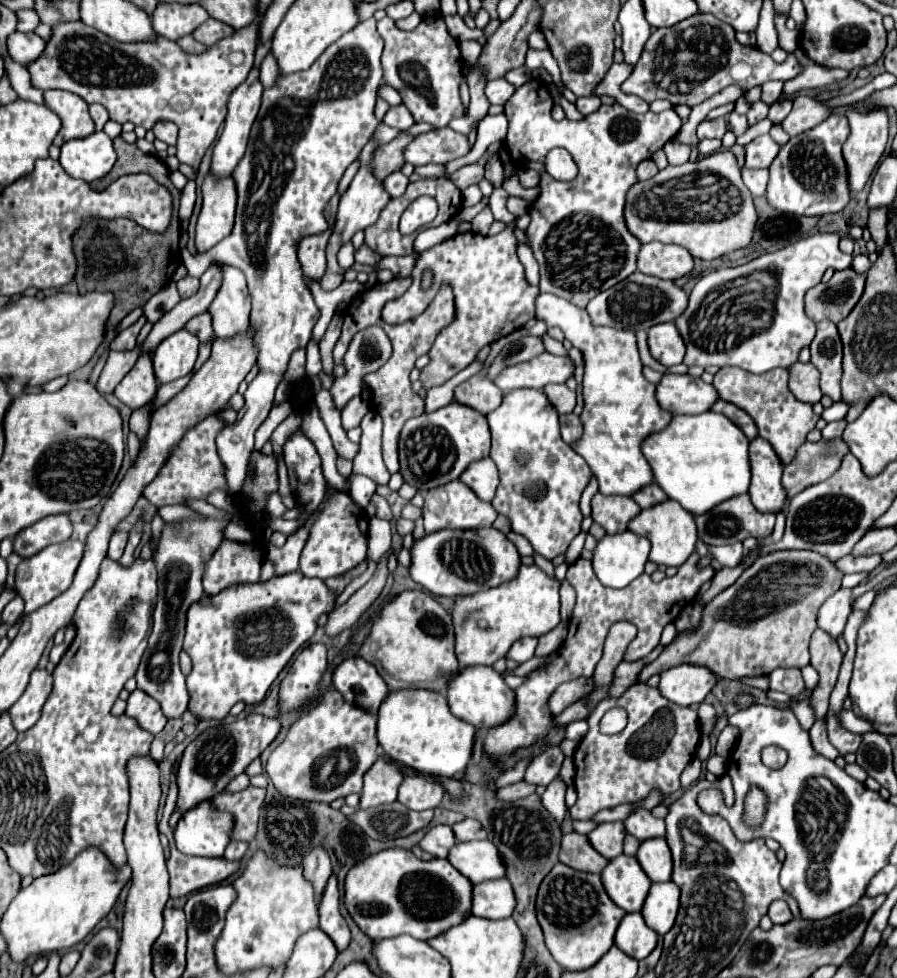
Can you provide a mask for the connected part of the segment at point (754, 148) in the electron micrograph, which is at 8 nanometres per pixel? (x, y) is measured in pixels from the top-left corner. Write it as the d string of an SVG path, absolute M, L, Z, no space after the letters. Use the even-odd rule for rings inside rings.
M758 136L746 146L746 166L748 168L770 168L772 160L778 156L780 146L768 136Z

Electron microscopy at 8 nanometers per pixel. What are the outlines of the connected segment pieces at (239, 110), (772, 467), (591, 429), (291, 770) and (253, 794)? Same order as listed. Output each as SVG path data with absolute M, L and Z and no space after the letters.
M252 68L248 78L230 94L230 100L228 100L228 116L224 120L224 130L220 134L220 138L216 140L216 146L214 146L214 154L212 154L212 172L216 176L230 176L236 168L236 164L242 160L244 156L244 150L246 150L246 142L248 142L248 134L250 134L250 128L256 120L256 114L260 110L260 102L262 102L262 82L258 80L258 68Z
M754 438L750 442L750 500L760 512L780 512L786 506L786 492L780 484L782 478L782 462L770 448L770 444L762 438Z
M540 294L536 300L536 316L548 326L558 326L584 356L584 410L580 414L584 432L570 448L580 454L598 480L602 494L632 496L642 486L654 482L652 470L640 452L646 436L660 432L672 420L672 414L662 410L654 396L654 384L642 376L642 362L636 346L636 336L630 330L614 330L594 326L588 312L576 308L568 300L554 294Z
M328 686L314 704L300 712L284 742L270 754L266 774L288 798L330 804L336 798L360 792L362 776L378 756L376 716L348 704L334 686Z
M248 786L242 792L220 792L212 800L218 810L226 810L234 814L236 826L234 826L232 840L244 840L244 842L254 840L264 796L266 796L264 788Z

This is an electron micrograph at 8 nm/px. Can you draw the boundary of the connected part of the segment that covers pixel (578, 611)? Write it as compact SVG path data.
M694 552L682 568L678 568L678 574L672 578L664 578L660 584L654 584L648 574L638 576L632 584L628 584L622 590L606 588L600 584L592 570L592 562L580 558L568 568L566 580L570 586L576 590L576 604L572 610L570 618L570 632L564 640L564 644L548 658L548 662L542 668L536 668L528 674L526 682L514 690L516 696L516 706L514 706L514 716L506 720L506 724L500 724L498 728L490 728L484 740L484 752L492 760L502 760L510 754L514 754L520 748L528 748L548 736L548 732L556 726L552 712L548 710L548 698L552 692L574 678L580 676L592 676L598 660L602 658L602 646L604 638L614 622L626 620L632 622L638 628L636 638L630 642L624 660L636 661L648 656L658 644L660 644L660 634L666 624L674 622L682 608L692 602L704 582L708 582L714 576L714 568L706 566L704 570L698 568L700 556Z

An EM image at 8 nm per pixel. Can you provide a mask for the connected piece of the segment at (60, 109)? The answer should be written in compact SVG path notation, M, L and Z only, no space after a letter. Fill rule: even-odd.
M46 90L44 104L52 108L62 120L62 128L54 138L56 146L62 146L66 140L72 138L86 138L94 132L94 122L90 120L88 114L88 104L82 98L74 96L72 92Z

